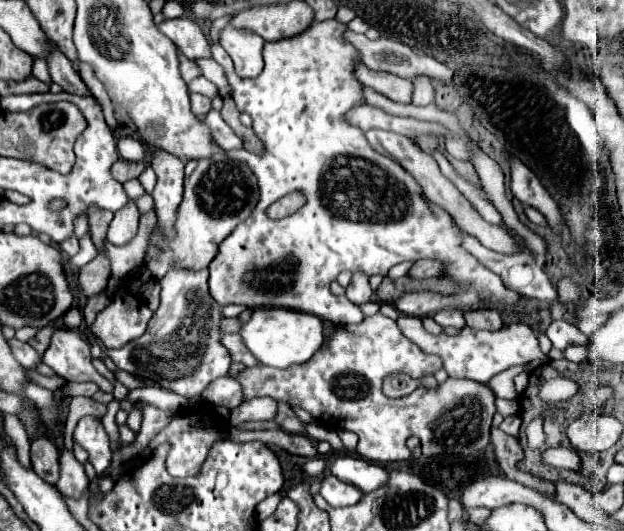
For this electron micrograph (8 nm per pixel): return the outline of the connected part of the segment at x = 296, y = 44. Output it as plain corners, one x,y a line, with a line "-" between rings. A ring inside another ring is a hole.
333,18
324,22
313,22
306,32
302,32
296,38
266,42
264,70
256,78
238,78
232,66
232,58
226,54
226,50
218,42
212,44
212,58
226,72
226,78
232,86
232,98
240,112
252,116
252,128
258,134
258,138
264,142
266,152
264,156
254,156
248,150
228,152
232,160
238,160
246,164
250,170
254,170
254,176
258,178
260,200
254,206
252,214
220,244
220,252
208,266
210,294
220,306
228,306
228,304
244,304
248,308
284,306
284,308
320,316
324,320
332,320
334,324
358,324
365,317
362,310
347,297
332,294
328,288
330,280
334,280
342,270
354,270
354,268
362,268
368,276
372,274
386,276
388,270
400,262
432,258
442,262
442,272
438,276
456,282
458,290
450,296
438,292
426,292
426,300
404,302
404,308
398,308
398,312
402,314
396,320
396,324
402,330
402,334
408,340
414,340
414,344
422,352
440,356
448,376
488,382
492,376
496,376
502,370
508,370
510,366
530,364
534,360
548,362
548,356
540,350
538,338
528,324
520,324
520,326
510,324
496,332
478,332
474,328
464,326
456,336
446,336
446,334
434,336
422,328
420,316
430,316
444,308
458,308
466,312
472,306
474,308
506,306
506,304
514,304
518,300
518,294
510,292
494,272
490,272
486,266
474,260
474,256
462,246
462,236
466,232
454,222
454,218
444,208
436,210
434,214
418,182
396,160
378,154
368,144
360,128
354,128
346,122
344,118
346,112
366,102
364,84
354,78
354,68
360,64
360,56
358,56
360,52
344,38
346,30
348,30
346,24
-
294,190
302,190
308,202
292,216
286,216
282,220
270,220
266,216
266,208
278,198

